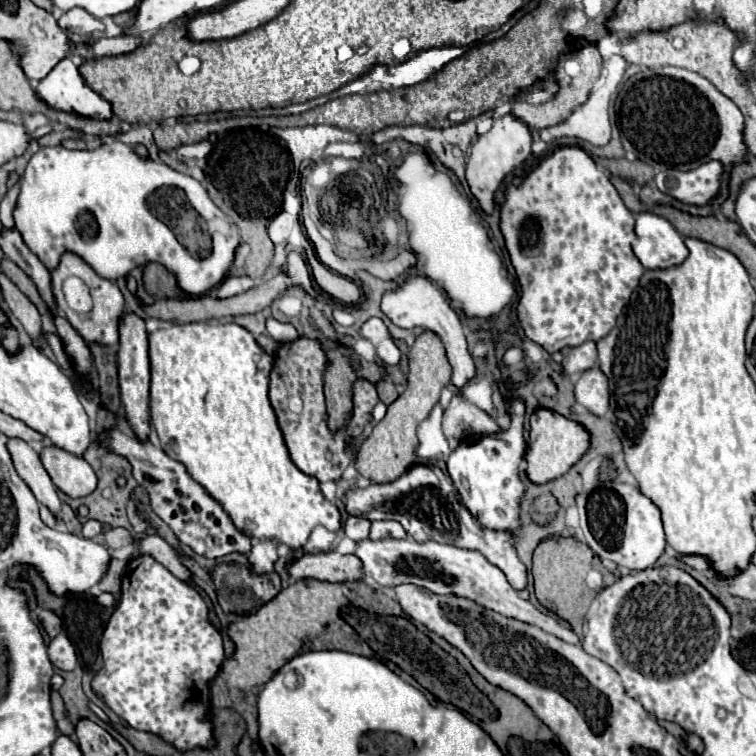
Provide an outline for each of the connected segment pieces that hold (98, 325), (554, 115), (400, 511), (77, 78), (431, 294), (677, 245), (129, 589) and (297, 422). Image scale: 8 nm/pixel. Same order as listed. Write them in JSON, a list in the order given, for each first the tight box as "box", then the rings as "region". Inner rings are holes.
[{"box":[50,252,124,346],"region":[[[64,252],[62,258],[60,258],[60,264],[50,270],[50,278],[52,278],[52,294],[54,294],[54,302],[58,306],[58,312],[62,312],[66,316],[66,320],[72,324],[72,328],[86,340],[86,342],[100,342],[100,344],[106,344],[106,346],[112,346],[112,344],[118,344],[118,320],[124,312],[124,298],[122,298],[122,292],[118,290],[118,286],[102,276],[98,276],[94,272],[94,268],[90,264],[86,264],[78,254],[74,252]],[[68,276],[76,276],[80,278],[88,290],[90,290],[90,296],[94,300],[94,310],[92,314],[80,314],[80,312],[74,312],[72,308],[68,308],[64,296],[62,296],[62,282],[64,278]]]},{"box":[512,46,602,130],"region":[[[584,46],[582,50],[574,50],[574,54],[566,54],[566,58],[562,58],[562,62],[558,62],[558,70],[554,70],[554,76],[560,82],[560,92],[554,96],[554,100],[540,104],[540,106],[516,104],[512,108],[512,114],[518,114],[518,118],[522,118],[522,122],[526,122],[530,126],[530,130],[542,130],[542,128],[554,126],[558,122],[564,122],[574,112],[576,106],[586,102],[586,98],[590,96],[590,90],[602,76],[602,56],[598,54],[598,48]]]},{"box":[346,466,526,590],"region":[[[412,466],[400,478],[388,484],[370,484],[362,490],[348,490],[346,492],[346,510],[352,516],[366,518],[366,520],[396,520],[404,526],[404,530],[416,540],[436,540],[442,544],[454,544],[470,550],[482,550],[486,558],[496,564],[508,578],[508,582],[522,590],[526,588],[526,566],[518,560],[516,548],[508,532],[484,528],[464,506],[458,488],[454,482],[438,468],[438,466]]]},{"box":[36,58,114,120],"region":[[[64,58],[36,88],[38,96],[52,108],[64,112],[76,112],[86,118],[110,120],[114,116],[112,104],[86,86],[80,68]]]},{"box":[380,274,476,388],"region":[[[418,274],[408,276],[402,286],[384,292],[380,306],[382,306],[382,312],[398,328],[404,328],[404,330],[412,330],[412,328],[430,330],[442,340],[442,344],[446,348],[446,354],[448,354],[448,362],[452,366],[452,384],[454,386],[462,388],[474,376],[476,368],[474,368],[474,362],[472,362],[472,358],[468,354],[468,346],[466,346],[466,338],[464,338],[464,332],[462,332],[462,326],[460,326],[460,318],[452,310],[444,290],[434,286],[428,278],[418,276]]]},{"box":[632,212,688,270],"region":[[[640,212],[636,216],[636,242],[632,244],[636,258],[646,270],[668,268],[682,262],[688,254],[684,238],[674,226],[652,212]]]},{"box":[92,556,224,750],"region":[[[140,556],[136,560],[132,560],[126,568],[126,578],[122,580],[122,600],[118,604],[118,608],[114,610],[104,634],[102,634],[102,642],[100,642],[100,652],[102,652],[102,660],[104,660],[104,666],[102,670],[94,676],[92,680],[92,690],[106,702],[106,706],[110,710],[114,710],[122,720],[126,720],[132,728],[136,730],[146,730],[146,732],[154,732],[158,736],[162,736],[166,742],[170,742],[172,746],[176,746],[178,750],[192,750],[192,748],[210,748],[214,744],[212,740],[212,724],[208,720],[208,688],[210,688],[210,680],[218,674],[220,670],[220,664],[224,662],[224,640],[222,640],[222,634],[210,624],[208,620],[208,606],[204,602],[204,598],[186,582],[178,580],[176,576],[172,576],[160,562],[154,562],[154,558],[150,556]]]},{"box":[270,338,378,482],"region":[[[298,338],[296,342],[282,344],[274,356],[274,370],[270,374],[270,402],[276,410],[280,430],[284,434],[284,442],[288,446],[292,462],[308,476],[314,476],[318,482],[338,482],[348,468],[348,464],[354,462],[356,454],[356,440],[364,432],[364,426],[372,422],[372,408],[378,402],[378,394],[374,384],[370,384],[364,378],[358,378],[352,386],[354,392],[354,408],[352,416],[346,424],[346,430],[340,428],[336,432],[330,432],[328,428],[328,414],[324,406],[322,396],[322,372],[324,372],[326,356],[318,342],[308,338]]]}]

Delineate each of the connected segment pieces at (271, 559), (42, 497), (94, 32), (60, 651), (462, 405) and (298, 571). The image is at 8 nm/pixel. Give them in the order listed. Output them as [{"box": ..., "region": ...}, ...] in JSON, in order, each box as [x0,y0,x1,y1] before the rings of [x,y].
[{"box":[248,538,278,574],"region":[[[268,538],[256,540],[254,546],[252,546],[252,550],[250,550],[248,560],[250,560],[252,570],[256,574],[272,572],[272,566],[278,560],[278,544],[274,540],[268,540]]]},{"box":[6,438,60,514],"region":[[[10,438],[6,448],[12,456],[12,462],[14,462],[18,476],[30,486],[36,500],[40,504],[48,506],[50,510],[54,510],[54,514],[58,514],[60,512],[60,498],[58,498],[56,488],[54,488],[48,472],[44,470],[38,454],[30,448],[28,442],[22,442],[20,438]]]},{"box":[58,8,104,38],"region":[[[72,8],[72,10],[64,12],[60,16],[58,24],[60,24],[62,30],[70,30],[76,36],[82,36],[82,38],[92,38],[92,36],[98,38],[98,36],[104,34],[104,24],[82,8]]]},{"box":[48,632,78,670],"region":[[[62,632],[58,634],[50,646],[48,646],[48,656],[52,660],[52,664],[60,670],[74,670],[76,664],[78,664],[78,654],[76,654],[76,648],[74,644],[70,642],[70,638]]]},{"box":[442,394,500,448],"region":[[[454,394],[450,404],[444,410],[442,430],[444,430],[444,436],[450,444],[450,448],[456,448],[464,438],[474,436],[474,434],[498,432],[500,426],[496,424],[496,420],[490,414],[486,414],[484,410],[474,406],[462,394]]]},{"box":[286,552,360,582],"region":[[[324,552],[324,554],[304,554],[286,564],[290,578],[316,578],[326,582],[346,582],[360,578],[358,558],[352,554],[338,554],[338,552]]]}]

